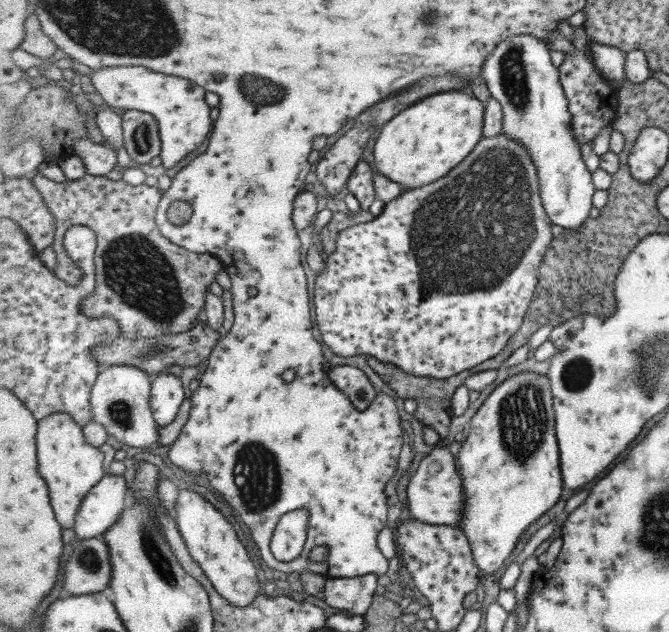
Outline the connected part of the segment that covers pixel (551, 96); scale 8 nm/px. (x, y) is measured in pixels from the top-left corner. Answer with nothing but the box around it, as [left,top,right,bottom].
[483,34,597,232]

